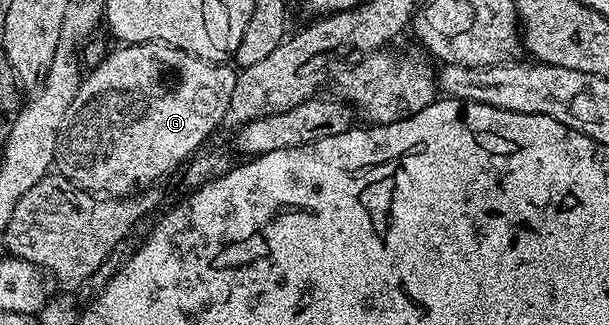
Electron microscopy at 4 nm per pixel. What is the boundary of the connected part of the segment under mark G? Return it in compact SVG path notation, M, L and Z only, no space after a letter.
M146 41L145 43L137 43L136 45L123 43L115 48L119 49L113 50L112 53L110 50L92 68L96 69L92 73L88 72L84 76L82 83L79 84L79 90L69 107L67 120L64 121L63 129L59 132L59 142L55 148L54 168L57 170L58 176L68 177L80 189L86 189L95 195L131 195L140 187L147 187L155 183L158 177L165 176L170 169L177 168L176 170L178 170L188 158L204 148L205 142L203 140L219 124L221 126L224 124L227 108L229 107L229 99L233 95L233 87L235 86L236 70L230 64L206 61L200 57L195 57L189 51L181 51L177 47L167 45L164 41Z

